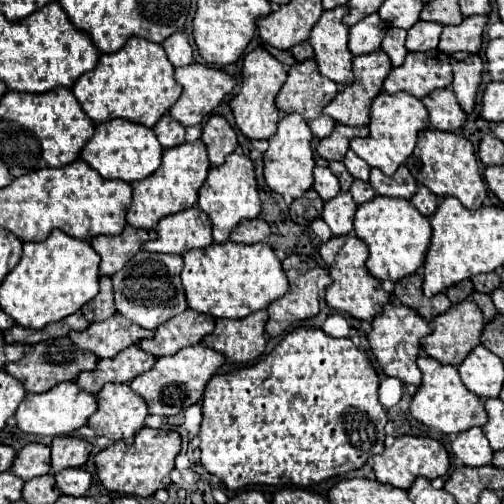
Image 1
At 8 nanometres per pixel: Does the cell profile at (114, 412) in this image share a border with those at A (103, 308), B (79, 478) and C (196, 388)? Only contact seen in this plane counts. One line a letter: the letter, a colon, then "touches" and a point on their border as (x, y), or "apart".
A: apart
B: apart
C: touches (141, 396)

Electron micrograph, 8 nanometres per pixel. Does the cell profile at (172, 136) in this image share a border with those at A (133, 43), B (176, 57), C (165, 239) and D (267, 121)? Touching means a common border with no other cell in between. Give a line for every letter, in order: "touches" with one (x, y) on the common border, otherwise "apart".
A: touches (159, 119)
B: apart
C: apart
D: apart

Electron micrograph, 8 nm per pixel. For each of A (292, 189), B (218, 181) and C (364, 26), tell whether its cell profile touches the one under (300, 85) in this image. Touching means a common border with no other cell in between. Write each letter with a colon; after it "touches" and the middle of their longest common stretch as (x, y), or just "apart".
A: touches (304, 119)
B: apart
C: apart

